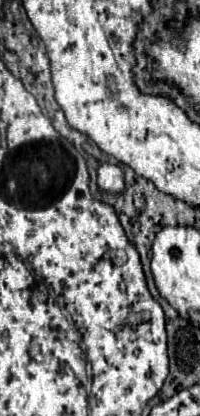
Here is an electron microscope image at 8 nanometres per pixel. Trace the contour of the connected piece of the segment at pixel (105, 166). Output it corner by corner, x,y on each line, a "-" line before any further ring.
102,162
98,166
98,188
108,194
122,194
126,188
122,168
118,164

